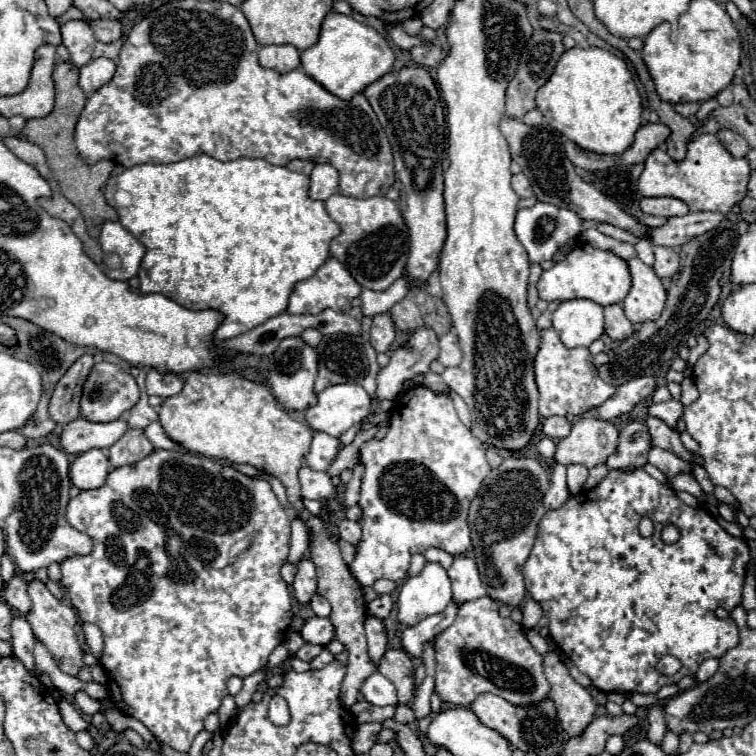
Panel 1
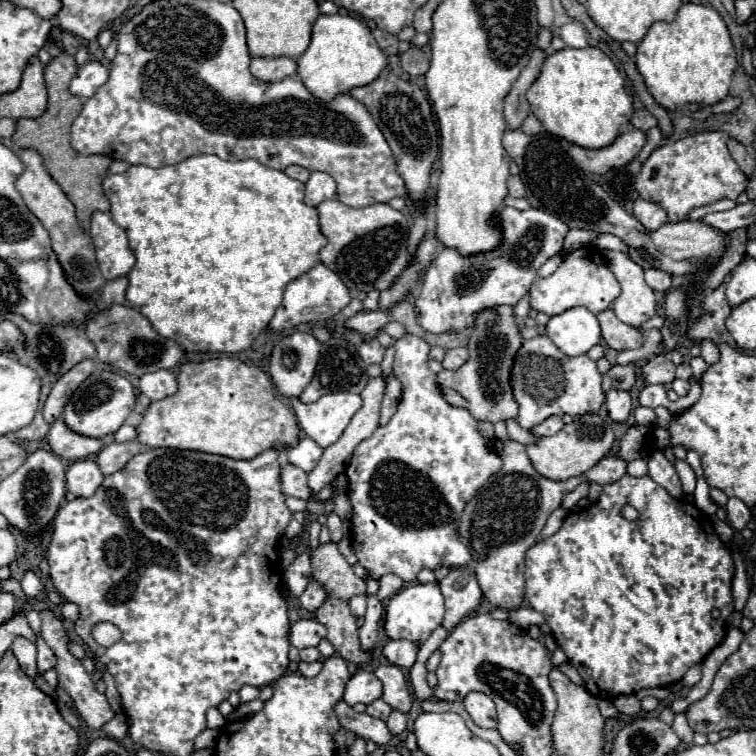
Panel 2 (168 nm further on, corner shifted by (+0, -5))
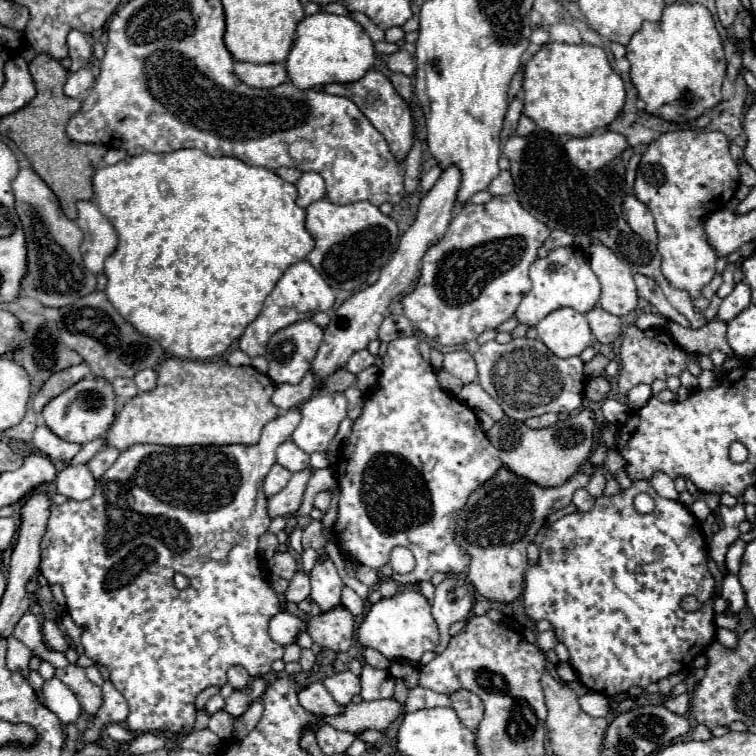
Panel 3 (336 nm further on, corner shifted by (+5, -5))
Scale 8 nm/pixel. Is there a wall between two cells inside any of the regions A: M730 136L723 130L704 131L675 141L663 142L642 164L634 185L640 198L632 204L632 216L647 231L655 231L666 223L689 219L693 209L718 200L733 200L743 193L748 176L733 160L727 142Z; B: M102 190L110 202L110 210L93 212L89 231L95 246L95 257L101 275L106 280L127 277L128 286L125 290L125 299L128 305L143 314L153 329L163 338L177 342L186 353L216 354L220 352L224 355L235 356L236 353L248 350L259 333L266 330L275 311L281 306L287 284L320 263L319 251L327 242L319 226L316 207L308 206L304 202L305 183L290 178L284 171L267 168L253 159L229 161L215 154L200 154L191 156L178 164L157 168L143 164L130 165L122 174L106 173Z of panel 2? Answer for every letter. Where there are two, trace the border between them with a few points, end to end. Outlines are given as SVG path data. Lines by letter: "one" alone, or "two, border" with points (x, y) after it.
A: two, border (640, 198), (658, 203), (664, 209), (668, 222)
B: two, border (109, 212), (110, 217), (126, 234), (128, 246), (134, 254), (135, 261), (127, 276)

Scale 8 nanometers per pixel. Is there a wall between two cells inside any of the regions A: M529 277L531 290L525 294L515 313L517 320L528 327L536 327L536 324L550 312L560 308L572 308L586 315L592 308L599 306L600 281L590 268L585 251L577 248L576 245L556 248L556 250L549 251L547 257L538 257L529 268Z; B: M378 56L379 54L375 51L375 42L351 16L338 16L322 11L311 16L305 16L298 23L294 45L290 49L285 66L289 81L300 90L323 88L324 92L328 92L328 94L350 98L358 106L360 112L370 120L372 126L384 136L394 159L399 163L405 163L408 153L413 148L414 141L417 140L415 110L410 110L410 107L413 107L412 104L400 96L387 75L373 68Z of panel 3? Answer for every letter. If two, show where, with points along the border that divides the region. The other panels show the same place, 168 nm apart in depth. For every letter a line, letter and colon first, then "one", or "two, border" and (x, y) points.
A: one
B: two, border (373, 68), (356, 81), (327, 83), (322, 87)

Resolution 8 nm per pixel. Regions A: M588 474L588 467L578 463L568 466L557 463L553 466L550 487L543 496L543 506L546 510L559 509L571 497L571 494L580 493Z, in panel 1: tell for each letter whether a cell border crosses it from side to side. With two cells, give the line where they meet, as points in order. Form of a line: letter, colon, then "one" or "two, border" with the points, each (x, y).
A: two, border (567, 466), (565, 474), (566, 485), (572, 493)

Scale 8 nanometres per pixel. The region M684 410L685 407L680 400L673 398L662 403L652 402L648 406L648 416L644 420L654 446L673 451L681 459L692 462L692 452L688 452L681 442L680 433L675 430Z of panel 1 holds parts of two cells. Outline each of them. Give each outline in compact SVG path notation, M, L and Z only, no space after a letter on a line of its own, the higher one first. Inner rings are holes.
M671 398L662 403L652 402L648 406L648 416L657 417L658 420L665 421L669 427L677 427L677 422L683 417L685 407L680 400Z
M647 416L644 420L647 428L649 428L649 434L654 446L673 451L681 459L692 462L692 452L688 452L685 448L683 442L681 442L680 433L674 427L669 427L665 424L665 421L658 420L657 417Z

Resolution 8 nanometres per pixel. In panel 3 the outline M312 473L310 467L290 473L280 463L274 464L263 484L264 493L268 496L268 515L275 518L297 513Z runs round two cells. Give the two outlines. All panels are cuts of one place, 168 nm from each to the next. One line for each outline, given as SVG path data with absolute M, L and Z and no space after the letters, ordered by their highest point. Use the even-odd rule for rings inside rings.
M280 463L274 464L264 479L263 489L266 496L279 494L291 480L292 473L287 468L280 466Z
M310 467L292 473L287 486L279 494L268 497L268 515L275 518L297 513L303 501L308 479L312 476L312 473L313 470Z

